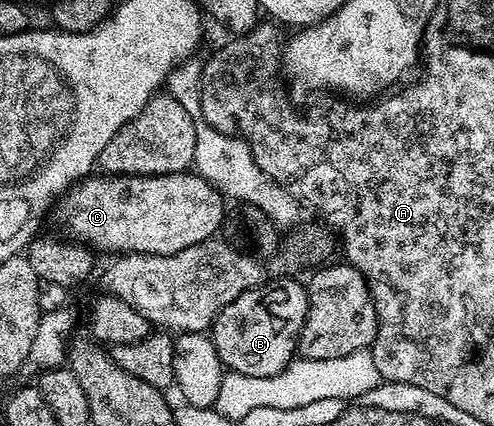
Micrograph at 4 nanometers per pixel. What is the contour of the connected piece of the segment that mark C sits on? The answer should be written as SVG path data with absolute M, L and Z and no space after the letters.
M194 171L152 177L95 176L88 175L82 181L76 181L53 209L56 223L63 225L63 233L74 242L95 251L104 249L110 255L148 253L168 257L177 251L185 251L185 247L193 247L193 243L212 240L220 232L225 216L225 198Z

